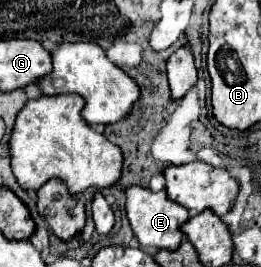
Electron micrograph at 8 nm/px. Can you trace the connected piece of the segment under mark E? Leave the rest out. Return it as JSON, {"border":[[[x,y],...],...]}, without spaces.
{"border":[[[133,186],[125,190],[127,194],[127,218],[131,222],[131,228],[135,232],[135,238],[141,242],[141,246],[151,246],[155,250],[175,250],[183,242],[183,232],[181,224],[189,220],[189,210],[183,208],[181,204],[175,204],[173,200],[167,200],[167,194],[153,192],[143,186]]]}

